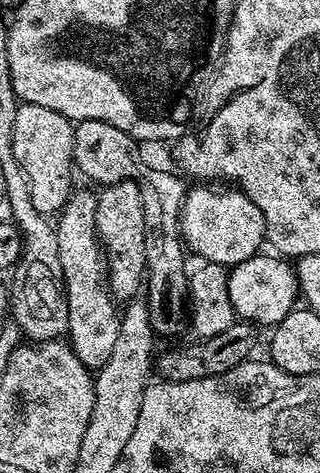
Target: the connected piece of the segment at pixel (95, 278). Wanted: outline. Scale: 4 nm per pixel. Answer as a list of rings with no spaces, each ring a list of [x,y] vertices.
[[[76,189],[57,215],[55,235],[57,252],[61,256],[63,290],[67,294],[69,324],[66,337],[77,360],[85,368],[97,372],[109,360],[117,344],[120,311],[115,311],[116,299],[111,296],[111,287],[107,284],[107,260],[103,257],[103,248],[99,245],[97,232],[97,197],[87,190]]]

